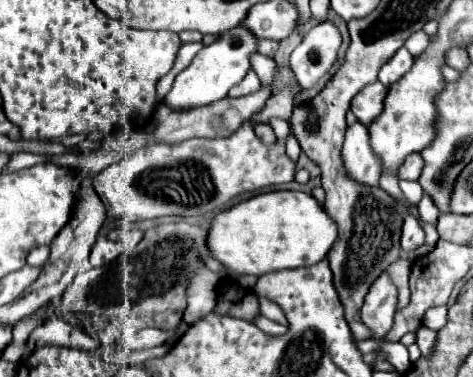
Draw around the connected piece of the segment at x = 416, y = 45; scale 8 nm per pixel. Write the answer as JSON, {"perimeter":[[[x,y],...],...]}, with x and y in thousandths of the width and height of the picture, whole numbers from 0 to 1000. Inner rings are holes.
{"perimeter":[[[888,80],[888,85],[875,85],[863,106],[858,106],[858,133],[863,138],[871,138],[871,149],[879,149],[879,143],[888,143],[888,138],[896,138],[896,122],[905,117],[905,106],[909,106],[909,95],[896,85],[896,80]]]}

